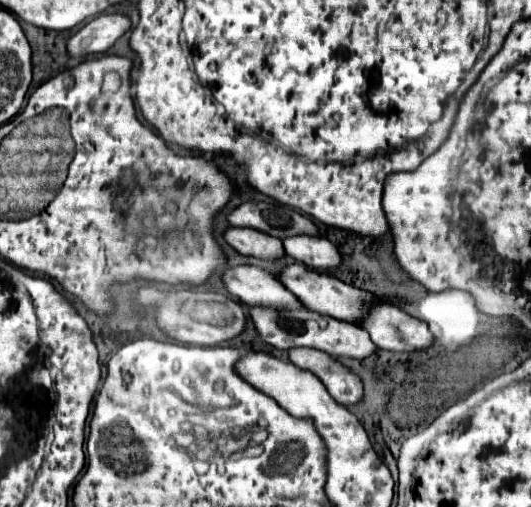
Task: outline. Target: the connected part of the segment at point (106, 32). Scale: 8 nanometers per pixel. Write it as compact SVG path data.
M101 13L69 39L67 51L71 57L105 53L125 31L129 31L129 27L131 19L127 15Z

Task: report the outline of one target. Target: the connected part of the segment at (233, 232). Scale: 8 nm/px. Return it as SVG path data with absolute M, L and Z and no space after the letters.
M227 229L225 239L241 255L251 255L263 261L279 261L285 257L283 241L271 235L265 235L257 229Z

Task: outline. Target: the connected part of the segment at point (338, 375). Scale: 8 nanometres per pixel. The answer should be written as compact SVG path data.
M291 349L289 359L311 373L315 373L327 387L329 395L341 405L353 405L363 397L363 383L341 361L319 349Z

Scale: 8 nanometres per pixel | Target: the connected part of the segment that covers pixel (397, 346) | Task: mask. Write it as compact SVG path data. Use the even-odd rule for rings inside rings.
M389 303L373 307L373 311L361 321L361 327L371 335L377 347L395 353L427 349L435 339L425 321L411 317Z

